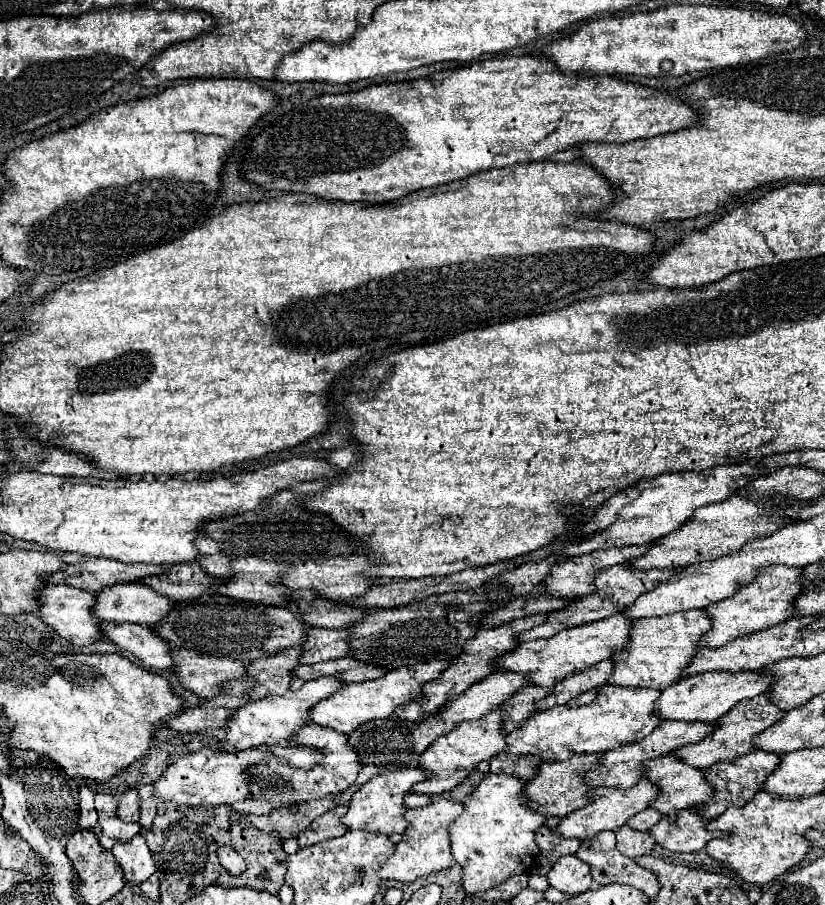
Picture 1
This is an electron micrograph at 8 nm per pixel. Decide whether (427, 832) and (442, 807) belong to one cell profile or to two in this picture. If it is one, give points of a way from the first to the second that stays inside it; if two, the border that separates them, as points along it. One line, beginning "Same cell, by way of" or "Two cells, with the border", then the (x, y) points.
Same cell, by way of (442, 817)

